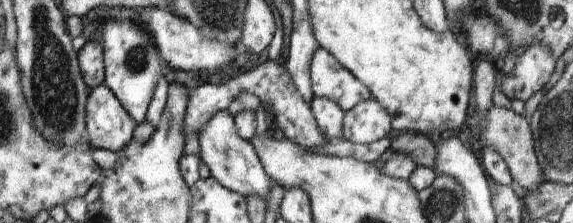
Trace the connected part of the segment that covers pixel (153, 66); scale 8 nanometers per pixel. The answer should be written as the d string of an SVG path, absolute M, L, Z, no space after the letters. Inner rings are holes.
M132 20L109 21L103 30L102 39L105 50L105 86L114 91L122 106L137 124L141 124L146 120L155 82L161 76L158 49L149 34Z

